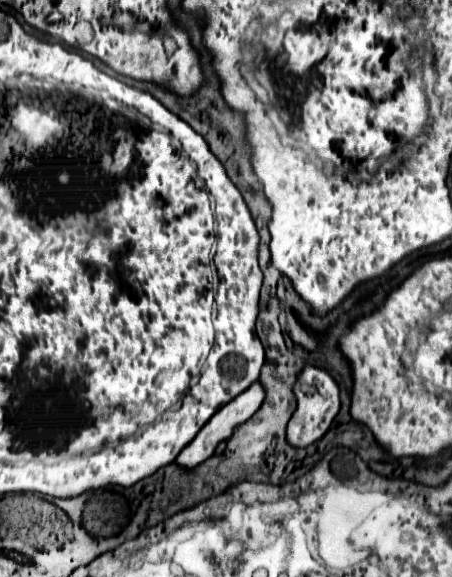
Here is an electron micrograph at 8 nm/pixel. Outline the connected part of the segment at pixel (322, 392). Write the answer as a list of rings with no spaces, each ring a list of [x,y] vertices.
[[[306,366],[296,380],[294,394],[298,398],[298,410],[294,412],[294,416],[288,422],[286,440],[294,448],[306,448],[328,432],[332,420],[336,418],[336,414],[340,410],[340,390],[338,390],[338,384],[332,380],[332,376],[326,370]]]

